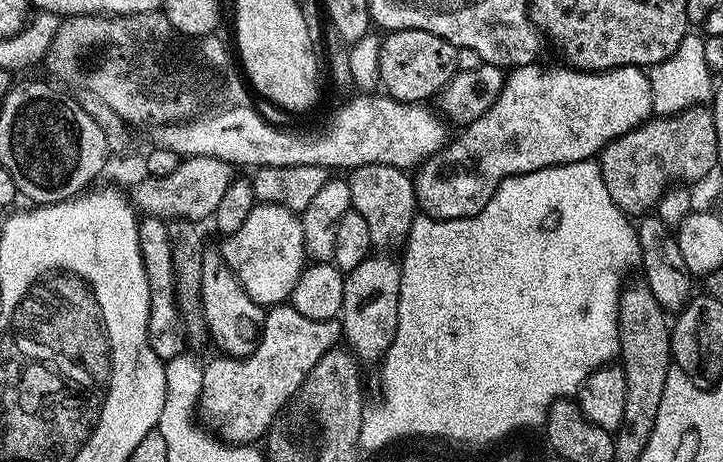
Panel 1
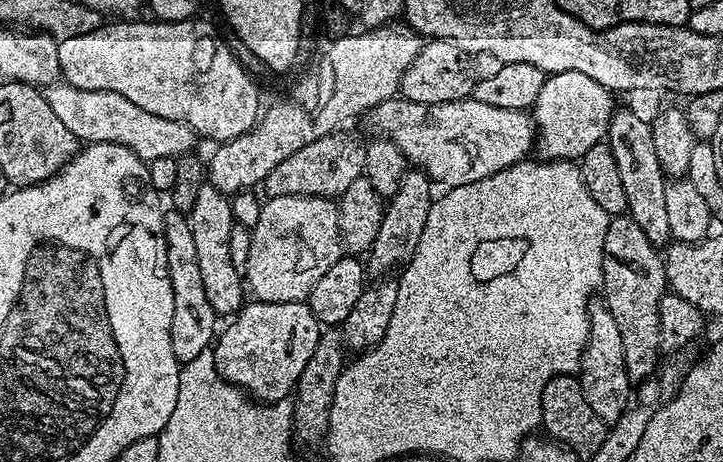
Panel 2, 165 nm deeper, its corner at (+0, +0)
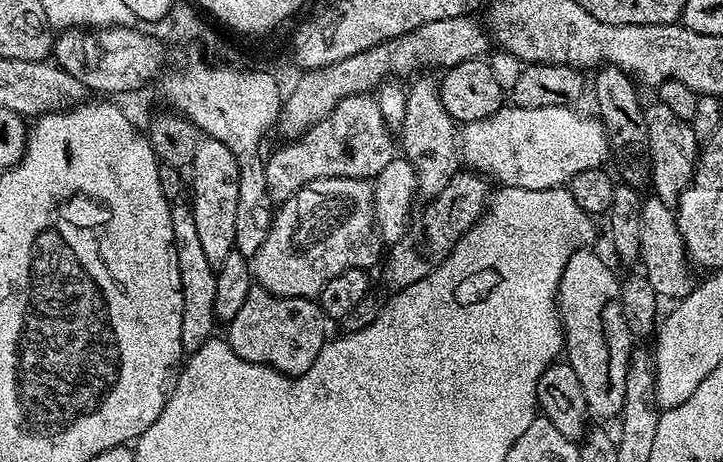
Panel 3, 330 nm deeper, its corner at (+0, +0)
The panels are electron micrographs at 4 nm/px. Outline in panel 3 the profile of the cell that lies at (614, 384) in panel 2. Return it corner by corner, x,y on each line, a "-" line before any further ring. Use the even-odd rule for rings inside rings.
577,250
569,258
566,270
560,279
556,291
556,307
560,313
560,327
564,329
564,352
566,363
578,374
578,382
582,382
582,391
586,394
586,406
593,417
600,420
615,421
624,411
626,398
626,374
628,361
634,351
634,337
626,326
626,318
622,314
622,298
620,297
621,277
592,250

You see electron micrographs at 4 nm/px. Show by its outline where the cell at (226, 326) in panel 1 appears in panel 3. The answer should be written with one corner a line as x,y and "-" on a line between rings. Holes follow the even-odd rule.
201,139
194,162
190,165
190,192
192,200
190,207
194,214
194,223
198,229
198,239
202,251
212,265
219,266
236,248
234,221
238,218
238,182
240,181
240,167
231,150
217,140

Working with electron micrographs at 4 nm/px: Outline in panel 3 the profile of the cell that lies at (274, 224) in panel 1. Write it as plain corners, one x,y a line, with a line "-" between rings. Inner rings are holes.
322,178
298,190
275,209
266,242
251,253
255,283
276,296
319,297
330,278
342,270
372,270
382,260
382,241
376,230
372,184
354,178

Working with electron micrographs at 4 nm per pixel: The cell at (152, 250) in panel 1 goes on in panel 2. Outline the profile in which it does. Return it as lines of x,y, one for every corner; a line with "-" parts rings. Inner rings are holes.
175,210
164,217
164,246
162,260
174,290
174,318
170,326
170,350
181,366
189,364
198,354
209,351
217,335
218,317
206,298
202,287
202,274
198,271
198,253
194,247
194,234
190,234
187,215

